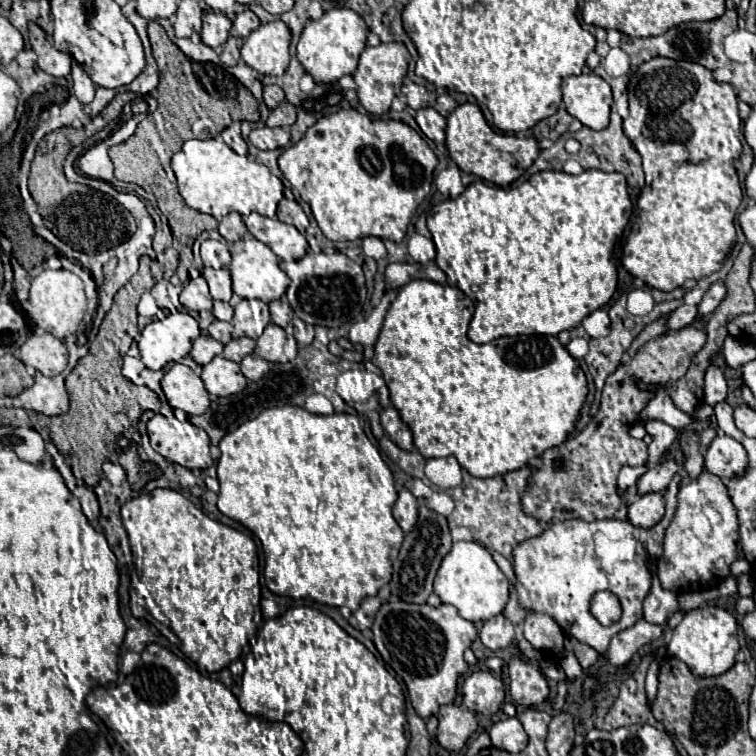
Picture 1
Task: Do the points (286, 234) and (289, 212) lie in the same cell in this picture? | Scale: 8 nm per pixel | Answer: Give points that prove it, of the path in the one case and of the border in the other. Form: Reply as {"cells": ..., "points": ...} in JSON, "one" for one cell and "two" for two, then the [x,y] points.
{"cells":"two","points":[[277,218],[279,219],[279,221],[287,223],[287,225],[294,225],[298,229],[298,231],[300,231],[301,235],[305,235]]}

